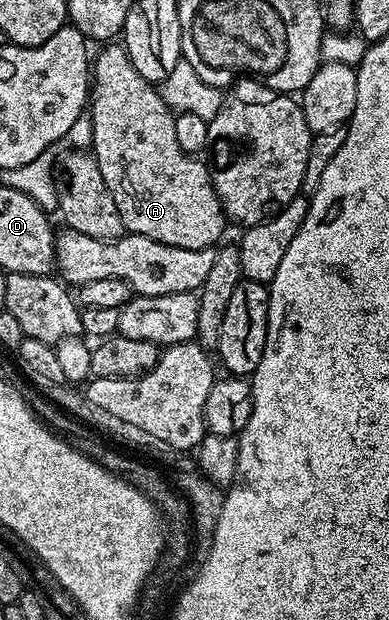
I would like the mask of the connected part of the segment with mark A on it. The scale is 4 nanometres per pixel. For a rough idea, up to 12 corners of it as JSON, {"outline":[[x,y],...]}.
{"outline":[[122,43],[93,60],[89,148],[130,235],[185,250],[229,221]]}

